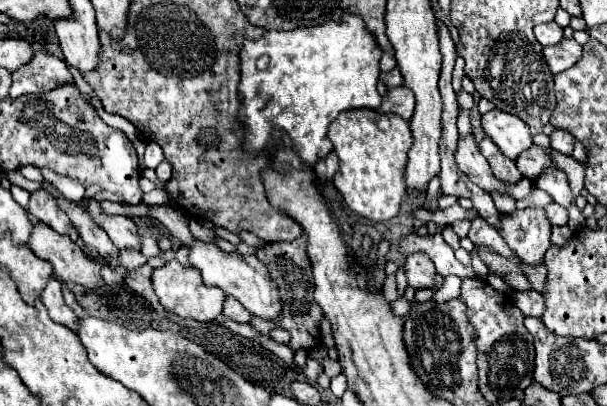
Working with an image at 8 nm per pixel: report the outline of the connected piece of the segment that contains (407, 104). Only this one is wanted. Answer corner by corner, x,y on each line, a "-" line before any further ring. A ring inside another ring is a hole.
397,86
397,88
389,88
387,96
383,98
379,112
393,112
405,120
411,118
413,114
413,92
405,86

